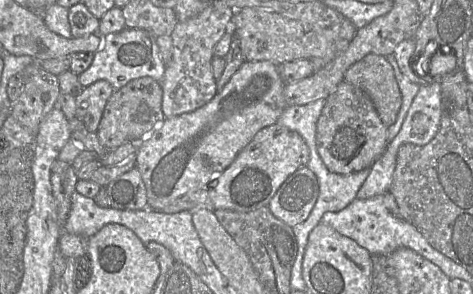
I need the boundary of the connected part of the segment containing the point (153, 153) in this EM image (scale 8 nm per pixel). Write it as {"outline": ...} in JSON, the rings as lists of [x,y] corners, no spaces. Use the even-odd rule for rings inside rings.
{"outline":[[[245,61],[207,104],[190,113],[165,118],[143,140],[137,142],[136,167],[146,187],[147,208],[161,211],[185,194],[209,185],[235,160],[258,131],[278,121],[287,107],[284,87],[278,65],[270,61]]]}

